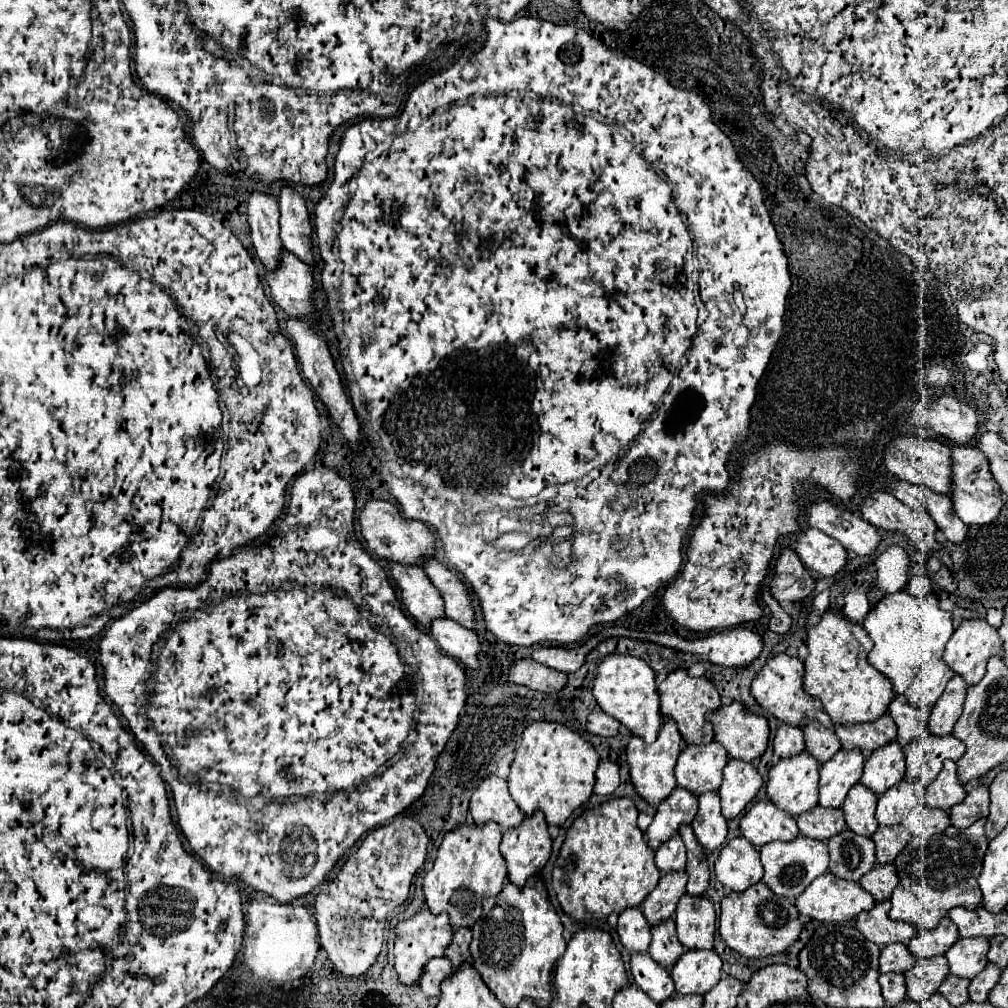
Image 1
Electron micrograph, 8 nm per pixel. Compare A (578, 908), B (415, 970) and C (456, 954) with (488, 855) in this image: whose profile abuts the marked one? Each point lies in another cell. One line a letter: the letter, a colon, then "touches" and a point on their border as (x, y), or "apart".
A: apart
B: touches (447, 916)
C: touches (462, 927)

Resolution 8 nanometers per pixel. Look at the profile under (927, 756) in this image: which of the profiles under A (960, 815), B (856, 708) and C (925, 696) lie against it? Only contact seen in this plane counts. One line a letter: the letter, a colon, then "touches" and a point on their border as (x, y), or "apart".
A: apart
B: apart
C: apart

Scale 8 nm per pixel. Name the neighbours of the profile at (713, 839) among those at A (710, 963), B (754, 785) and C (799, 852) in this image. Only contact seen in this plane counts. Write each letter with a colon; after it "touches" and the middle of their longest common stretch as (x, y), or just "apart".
A: apart
B: touches (720, 807)
C: apart

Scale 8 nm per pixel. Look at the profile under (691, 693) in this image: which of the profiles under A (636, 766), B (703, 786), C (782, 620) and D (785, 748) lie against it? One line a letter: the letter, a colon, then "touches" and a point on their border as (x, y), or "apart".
A: touches (677, 729)
B: touches (698, 744)
C: apart
D: apart

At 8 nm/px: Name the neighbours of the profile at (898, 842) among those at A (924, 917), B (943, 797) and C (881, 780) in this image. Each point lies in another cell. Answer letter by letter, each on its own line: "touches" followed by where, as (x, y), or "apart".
A: touches (902, 850)
B: apart
C: apart

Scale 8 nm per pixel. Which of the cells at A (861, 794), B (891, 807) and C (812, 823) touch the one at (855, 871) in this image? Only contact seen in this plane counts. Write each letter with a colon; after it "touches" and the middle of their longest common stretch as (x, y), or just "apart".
A: touches (857, 833)
B: apart
C: touches (836, 834)

